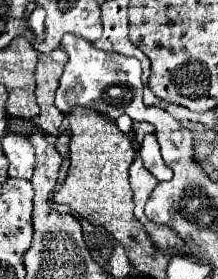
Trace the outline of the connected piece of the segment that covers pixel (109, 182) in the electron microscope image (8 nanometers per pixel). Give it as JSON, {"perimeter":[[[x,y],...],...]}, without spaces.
{"perimeter":[[[74,107],[68,119],[72,127],[70,169],[62,189],[54,195],[54,201],[70,205],[72,211],[88,219],[92,225],[102,225],[106,231],[110,231],[126,249],[130,263],[140,261],[144,251],[154,255],[148,231],[144,231],[144,225],[140,225],[132,213],[134,201],[128,183],[128,171],[134,161],[134,147],[130,137],[122,133],[114,121],[86,107]]]}

